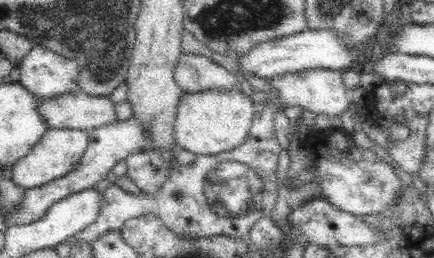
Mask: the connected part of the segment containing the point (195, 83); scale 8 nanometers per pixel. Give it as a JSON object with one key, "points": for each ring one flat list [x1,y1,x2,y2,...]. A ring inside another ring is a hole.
{"points":[[185,54,174,67,174,80,184,93,206,89,228,89,239,86,240,80,224,67,200,54]]}

